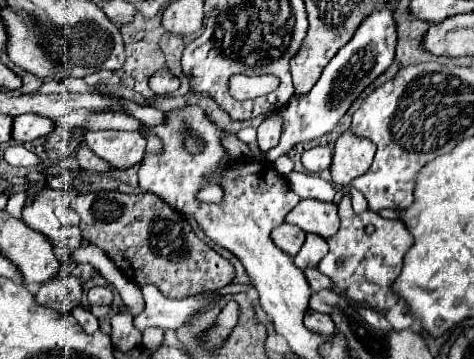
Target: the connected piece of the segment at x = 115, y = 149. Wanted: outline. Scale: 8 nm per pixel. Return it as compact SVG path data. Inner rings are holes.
M87 132L85 144L113 170L127 170L145 154L145 138L139 132Z

